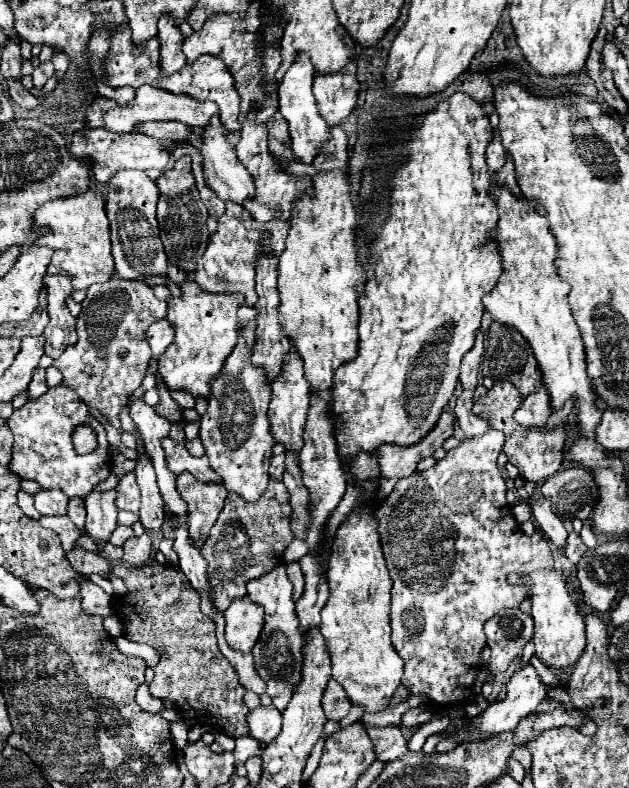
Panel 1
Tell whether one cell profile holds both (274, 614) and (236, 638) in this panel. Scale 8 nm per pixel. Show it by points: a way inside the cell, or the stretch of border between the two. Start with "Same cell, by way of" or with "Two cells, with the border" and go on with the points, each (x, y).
Two cells, with the border (247, 595), (251, 597), (253, 602), (260, 603), (264, 608), (264, 626), (255, 647), (252, 649), (252, 653)

